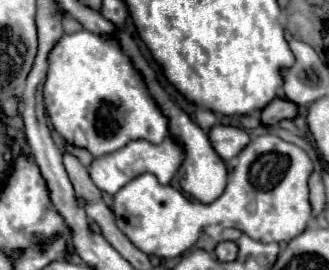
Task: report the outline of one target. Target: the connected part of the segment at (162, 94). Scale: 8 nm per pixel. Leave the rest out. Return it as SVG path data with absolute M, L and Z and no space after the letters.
M120 33L120 41L124 41L124 49L128 49L128 53L132 53L132 57L136 57L136 69L140 69L140 73L144 73L144 77L148 77L148 85L152 85L152 97L160 97L160 105L164 105L164 113L168 113L170 117L170 133L184 145L186 149L186 157L184 163L178 169L178 179L180 179L180 187L190 193L194 199L198 199L200 203L212 203L216 197L220 197L224 193L226 187L226 179L228 179L228 167L226 161L214 151L208 135L194 123L190 121L190 117L180 111L168 97L168 93L160 87L160 83L156 81L156 75L152 71L152 67L146 63L146 59L142 57L140 49L136 47L136 43L132 41L132 37L128 33Z

